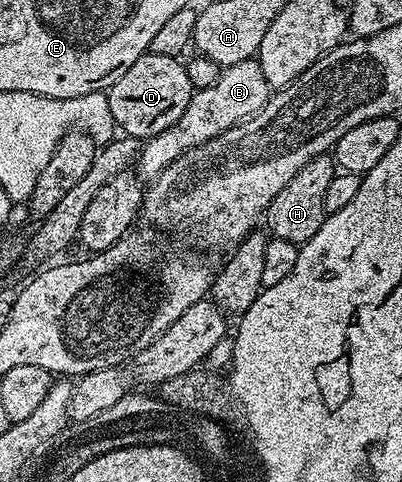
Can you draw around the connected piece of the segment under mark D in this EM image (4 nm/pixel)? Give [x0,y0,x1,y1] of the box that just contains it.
[106,55,193,141]

